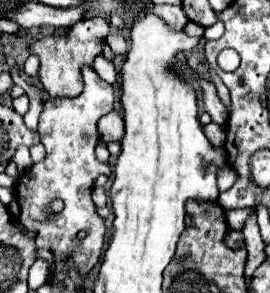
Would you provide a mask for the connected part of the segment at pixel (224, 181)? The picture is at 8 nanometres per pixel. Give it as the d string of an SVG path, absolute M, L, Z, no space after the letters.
M221 168L217 172L217 188L223 192L225 188L231 188L231 184L235 182L235 174L233 174L233 168Z

